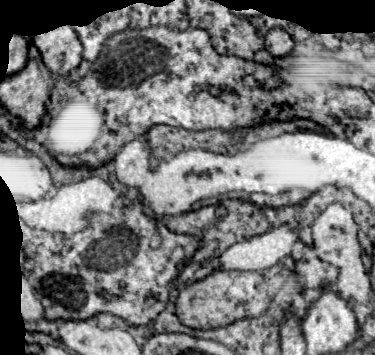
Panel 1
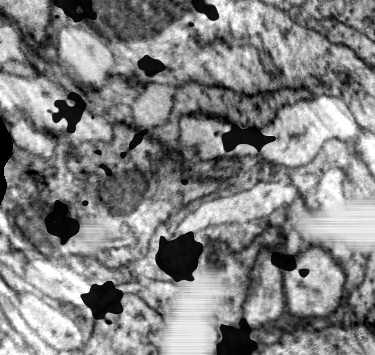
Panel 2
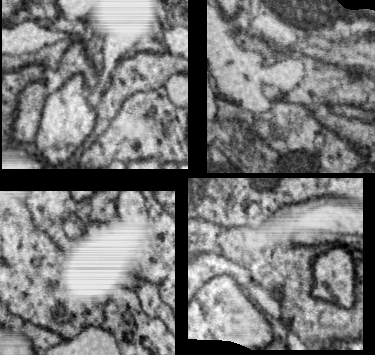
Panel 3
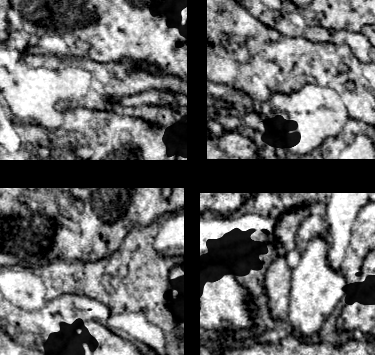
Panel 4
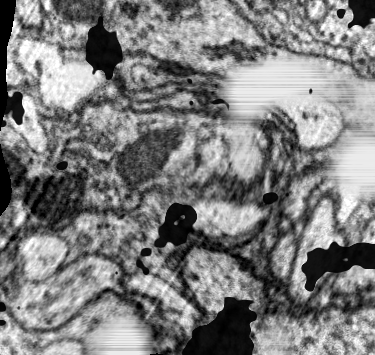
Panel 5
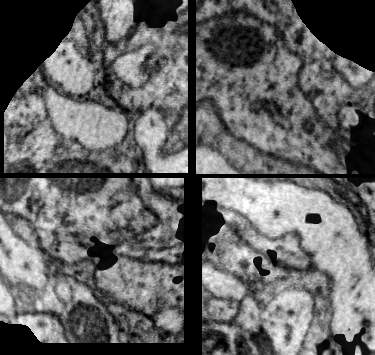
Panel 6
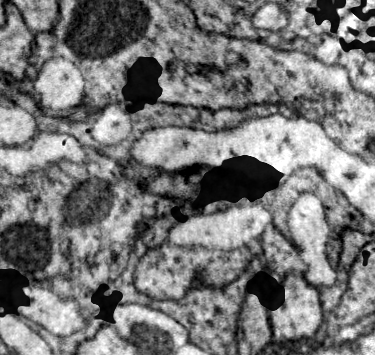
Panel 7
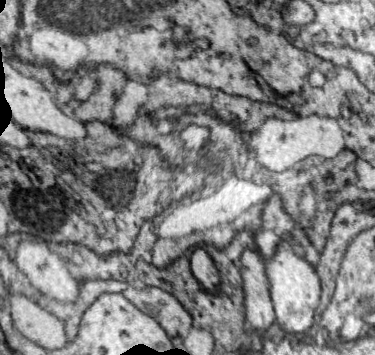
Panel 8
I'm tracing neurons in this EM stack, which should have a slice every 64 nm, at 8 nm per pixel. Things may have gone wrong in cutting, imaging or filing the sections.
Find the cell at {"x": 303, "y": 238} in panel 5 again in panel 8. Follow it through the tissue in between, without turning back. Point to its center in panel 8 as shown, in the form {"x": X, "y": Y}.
{"x": 295, "y": 287}

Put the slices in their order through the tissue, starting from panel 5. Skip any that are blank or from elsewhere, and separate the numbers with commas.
5, 4, 3, 8, 2, 7, 1, 6

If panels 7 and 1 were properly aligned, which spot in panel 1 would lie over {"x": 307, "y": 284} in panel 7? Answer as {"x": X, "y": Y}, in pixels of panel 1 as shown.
{"x": 340, "y": 289}

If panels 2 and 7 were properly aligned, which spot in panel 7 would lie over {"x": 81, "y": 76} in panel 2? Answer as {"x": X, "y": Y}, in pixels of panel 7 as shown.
{"x": 52, "y": 97}

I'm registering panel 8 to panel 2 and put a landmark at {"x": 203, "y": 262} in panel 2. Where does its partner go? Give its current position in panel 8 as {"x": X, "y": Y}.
{"x": 194, "y": 269}

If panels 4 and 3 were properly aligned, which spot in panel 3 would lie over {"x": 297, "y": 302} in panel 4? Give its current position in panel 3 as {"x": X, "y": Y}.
{"x": 50, "y": 122}

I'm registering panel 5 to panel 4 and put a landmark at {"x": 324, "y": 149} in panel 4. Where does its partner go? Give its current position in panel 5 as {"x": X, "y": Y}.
{"x": 323, "y": 155}

